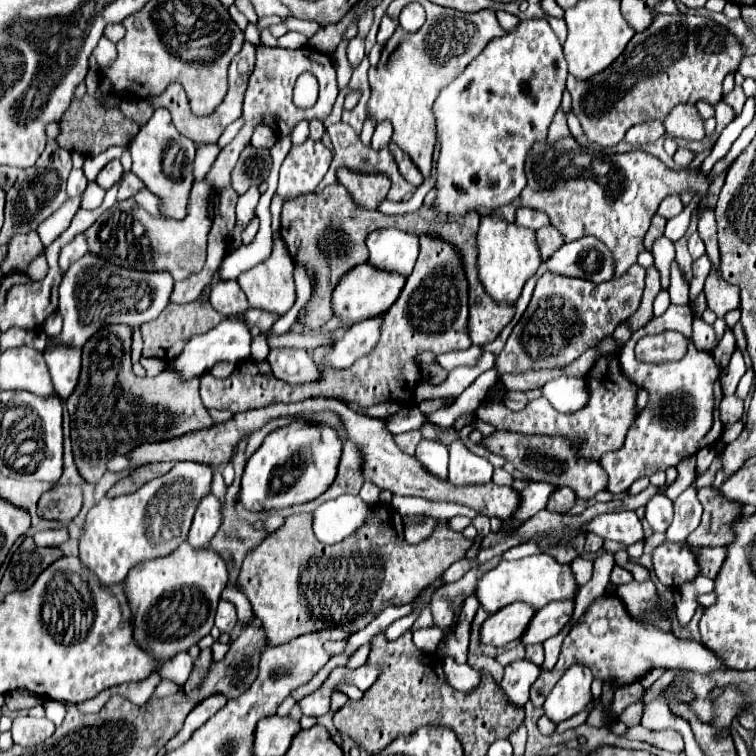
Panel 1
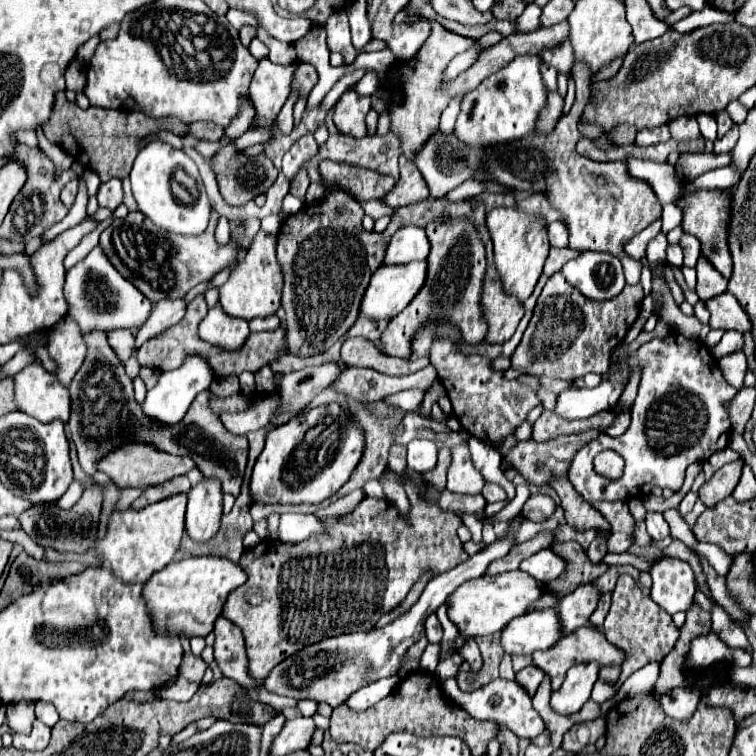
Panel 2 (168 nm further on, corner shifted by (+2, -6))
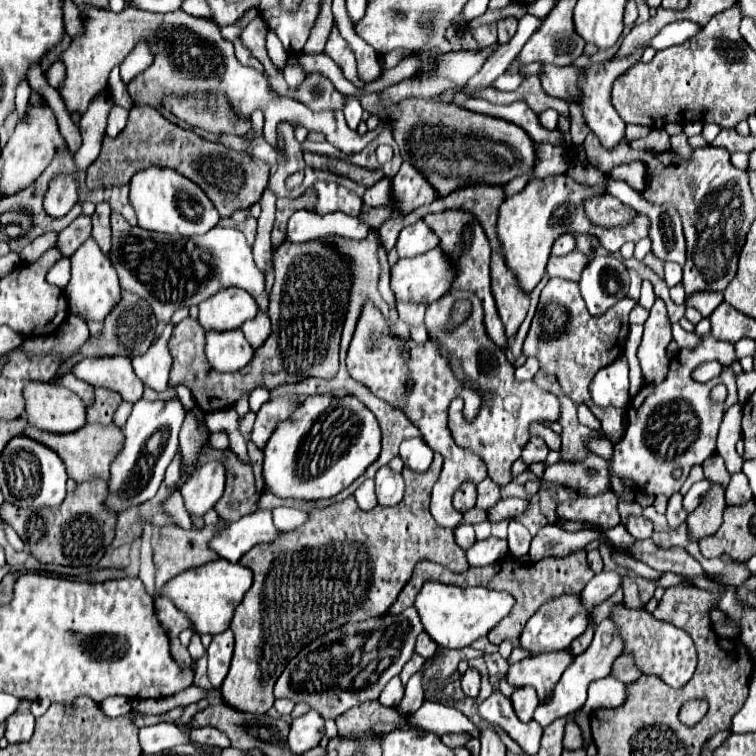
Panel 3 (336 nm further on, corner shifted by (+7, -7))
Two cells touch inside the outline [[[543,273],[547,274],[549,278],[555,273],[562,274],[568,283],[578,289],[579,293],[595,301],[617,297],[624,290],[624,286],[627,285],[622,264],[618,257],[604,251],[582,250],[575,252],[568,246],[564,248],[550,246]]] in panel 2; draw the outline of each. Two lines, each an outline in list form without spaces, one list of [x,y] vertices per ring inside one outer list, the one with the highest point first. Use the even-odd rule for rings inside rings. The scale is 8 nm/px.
[[[550,246],[548,257],[545,261],[543,273],[547,274],[550,278],[551,275],[559,273],[562,266],[569,261],[569,259],[575,259],[578,257],[579,252],[575,252],[574,249],[569,249],[569,247],[558,248]]]
[[[582,250],[559,273],[579,293],[595,301],[617,297],[627,285],[618,257],[604,251]]]

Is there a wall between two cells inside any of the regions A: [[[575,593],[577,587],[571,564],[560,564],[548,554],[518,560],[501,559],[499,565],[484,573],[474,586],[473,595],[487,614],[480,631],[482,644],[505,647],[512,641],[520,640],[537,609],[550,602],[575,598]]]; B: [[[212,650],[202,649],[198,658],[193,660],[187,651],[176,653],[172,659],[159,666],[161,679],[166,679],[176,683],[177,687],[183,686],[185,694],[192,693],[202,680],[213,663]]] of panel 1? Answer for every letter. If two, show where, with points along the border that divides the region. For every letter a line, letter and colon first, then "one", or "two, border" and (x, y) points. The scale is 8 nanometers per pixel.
A: two, border (536, 609), (527, 602), (516, 601), (487, 616)
B: two, border (193, 660), (192, 668), (183, 685)

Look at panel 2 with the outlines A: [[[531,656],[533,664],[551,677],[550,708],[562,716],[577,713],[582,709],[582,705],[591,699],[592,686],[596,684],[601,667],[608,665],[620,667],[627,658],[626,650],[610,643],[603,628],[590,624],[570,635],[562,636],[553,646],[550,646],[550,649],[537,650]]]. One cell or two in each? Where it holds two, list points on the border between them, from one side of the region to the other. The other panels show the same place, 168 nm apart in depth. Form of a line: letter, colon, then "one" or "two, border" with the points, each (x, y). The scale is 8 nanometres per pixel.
A: two, border (600, 667), (594, 661), (575, 663), (566, 672), (559, 687), (552, 690)

